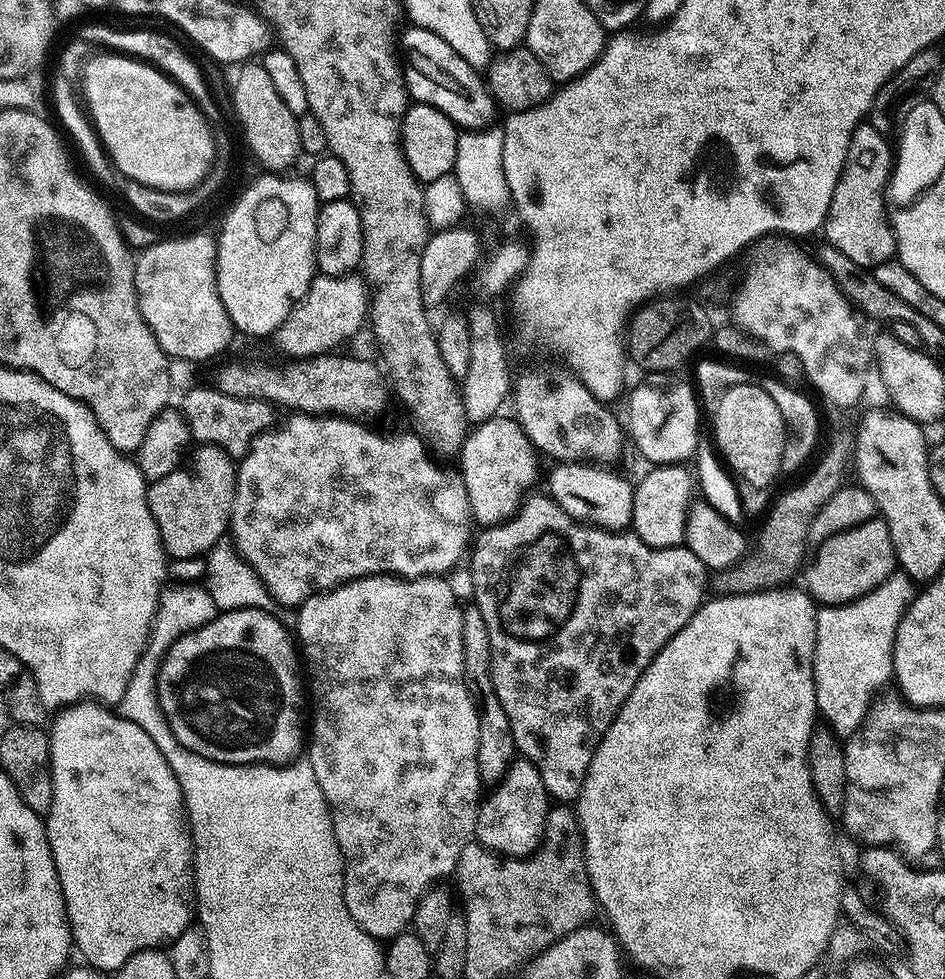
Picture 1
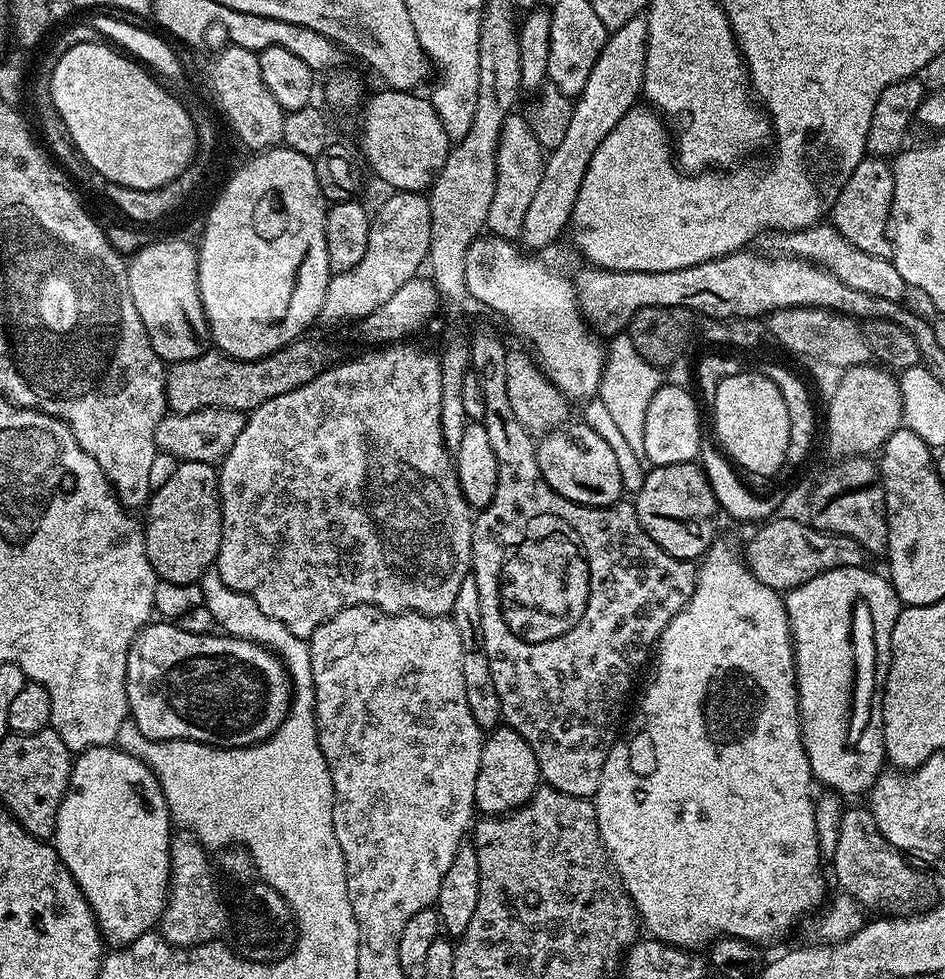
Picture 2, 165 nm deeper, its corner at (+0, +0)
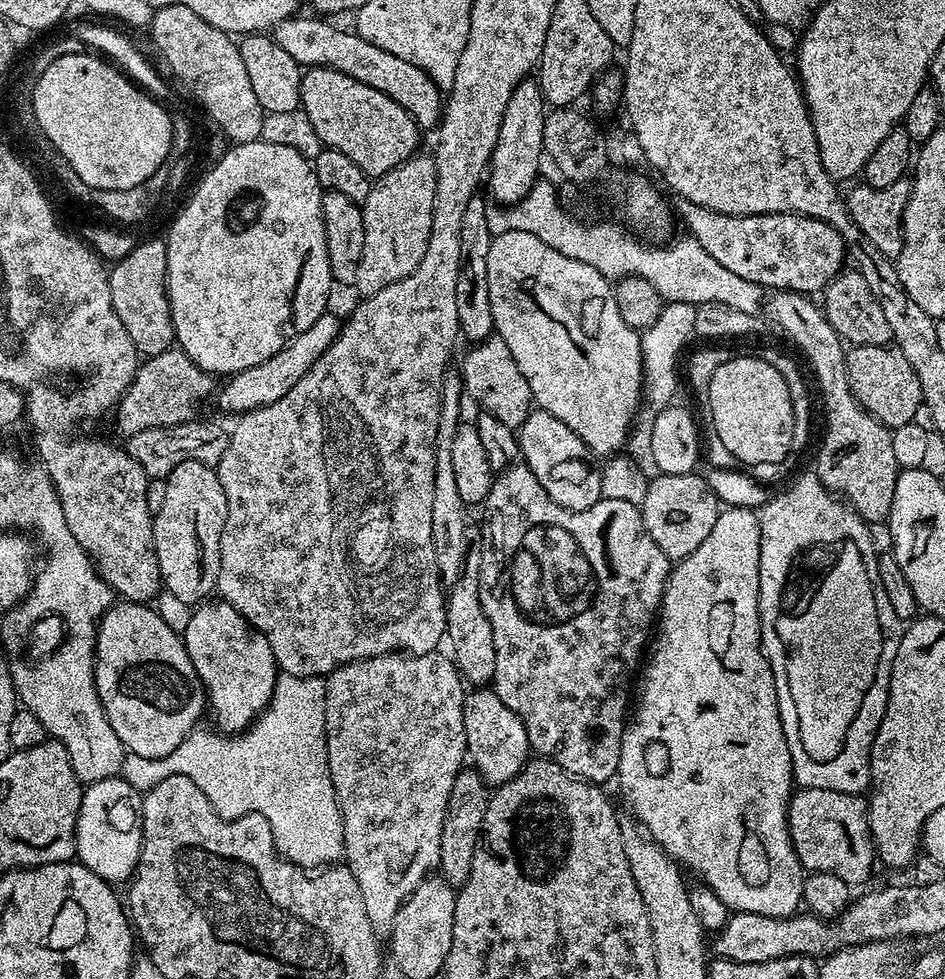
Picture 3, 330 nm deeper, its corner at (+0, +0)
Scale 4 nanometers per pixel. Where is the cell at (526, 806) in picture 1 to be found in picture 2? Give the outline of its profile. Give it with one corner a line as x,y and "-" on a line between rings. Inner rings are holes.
507,726
491,729
482,746
478,782
474,782
477,809
484,816
503,816
506,812
514,812
532,799
541,784
538,758
534,758
534,750
530,750
522,734

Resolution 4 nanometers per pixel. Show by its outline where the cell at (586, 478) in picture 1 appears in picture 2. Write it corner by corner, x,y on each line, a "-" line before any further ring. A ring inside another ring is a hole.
572,422
547,433
537,443
536,457
542,478
546,478
548,485
570,502
587,508
609,508
611,504
621,503
625,495
614,451
610,450
605,439
583,422

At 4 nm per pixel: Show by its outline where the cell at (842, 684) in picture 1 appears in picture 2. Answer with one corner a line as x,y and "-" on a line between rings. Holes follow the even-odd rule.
835,568
829,572
819,572
804,584
791,589
784,596
784,608
788,611
788,631
792,637
792,651
796,654
796,697
800,707
800,733
804,739
804,749
810,762
810,770
817,781
820,780
825,789
843,794
845,797
856,796
859,792
867,793
875,784
882,771
884,755
884,723
882,722
882,702
884,701
884,683
888,677
888,663
892,661
892,635
894,622
901,610
900,599
892,589
891,579
879,576
876,572
868,572
862,568

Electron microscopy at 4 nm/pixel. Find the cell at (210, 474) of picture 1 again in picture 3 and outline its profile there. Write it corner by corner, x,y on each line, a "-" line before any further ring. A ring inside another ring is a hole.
187,460
166,477
166,499
154,513
152,529
154,530
154,550
158,558
160,582
165,593
169,592
176,600
184,604
199,605
207,601
216,592
218,582
218,566
220,565
220,539
226,526
226,490
222,490
222,482
218,478
215,467
211,464

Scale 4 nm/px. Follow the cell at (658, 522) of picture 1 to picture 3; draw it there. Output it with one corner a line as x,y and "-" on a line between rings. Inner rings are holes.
692,472
669,476
661,474
648,482
645,500
639,505
650,538
654,538
672,562
684,560
702,546
702,541
706,539
706,534
710,534
714,522
718,522
718,514
722,511
722,505
707,479
696,475

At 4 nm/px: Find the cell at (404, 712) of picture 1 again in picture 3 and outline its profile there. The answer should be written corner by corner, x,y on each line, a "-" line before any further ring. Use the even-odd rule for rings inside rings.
437,650
414,656
410,652
387,652
381,656
375,656
374,658
355,660
349,664
343,664
341,668
334,669
332,672
328,673
326,677
326,750
328,751
328,765
330,766
330,782
334,782
336,801
340,807
340,817
344,823
344,854
342,860
350,870
350,874
354,874
354,882
358,882
358,890
362,894
362,902
366,905
366,914
369,915
370,922
377,930
391,929
394,918
396,917
396,912
406,902
406,898
423,880
428,879
433,869
439,865
440,847
442,846
442,826
444,825
446,810
448,809
448,803
450,802
450,790
454,790
454,780
458,778
458,774
465,771
466,768
466,757
469,755
466,734
464,733
464,697
466,695
466,684
460,675
460,671
457,670
455,663
453,663
445,653
444,657
442,653
443,651

